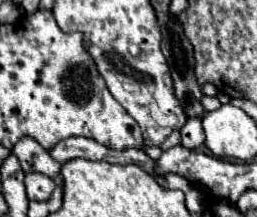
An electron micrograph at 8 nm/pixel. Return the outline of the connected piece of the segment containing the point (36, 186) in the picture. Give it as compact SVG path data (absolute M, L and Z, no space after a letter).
M28 172L24 178L24 184L30 200L48 200L48 196L56 186L52 178L46 178L44 174L38 174L38 172Z

